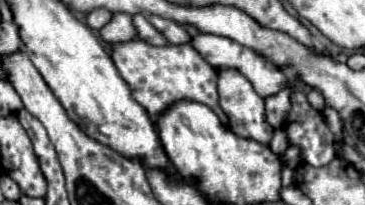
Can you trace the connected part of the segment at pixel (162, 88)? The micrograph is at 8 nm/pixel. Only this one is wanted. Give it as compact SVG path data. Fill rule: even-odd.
M135 38L123 44L113 46L113 64L117 66L121 78L131 86L131 96L151 114L151 118L157 118L167 108L171 108L175 102L181 100L193 100L209 106L221 120L223 126L229 124L229 118L221 110L217 102L217 70L209 66L191 44L183 46L151 46L143 40Z

